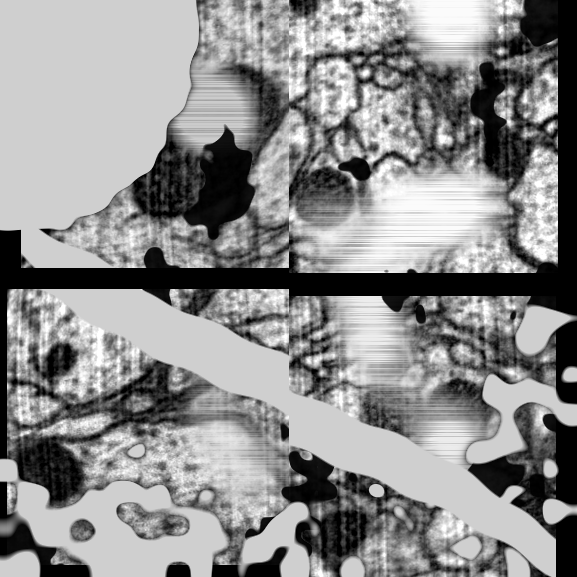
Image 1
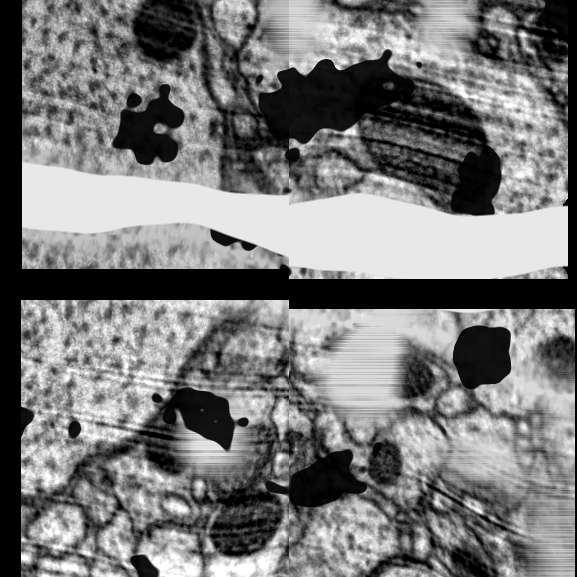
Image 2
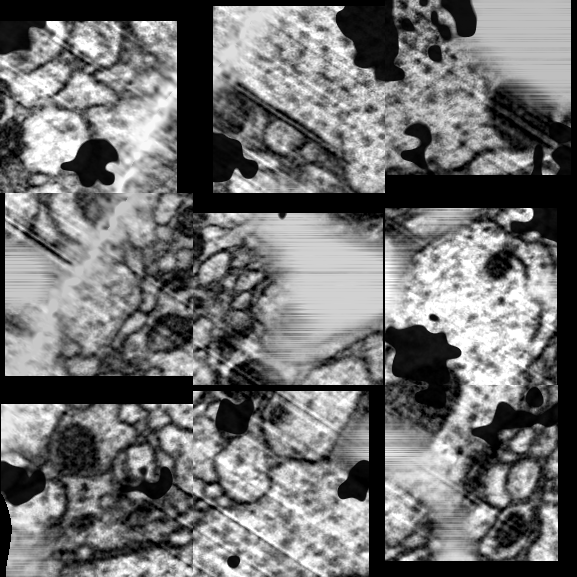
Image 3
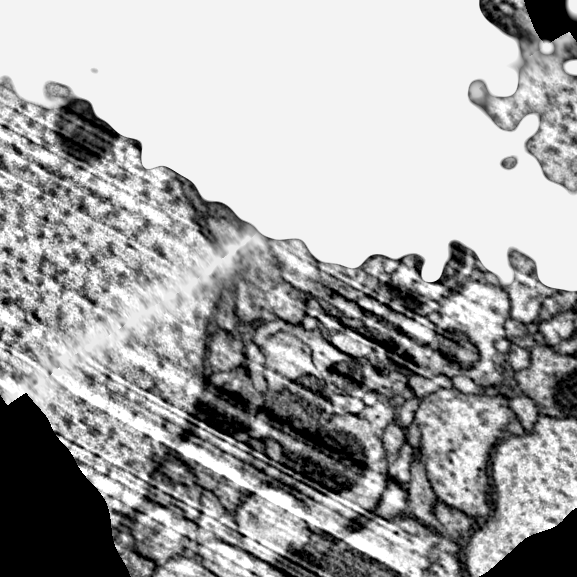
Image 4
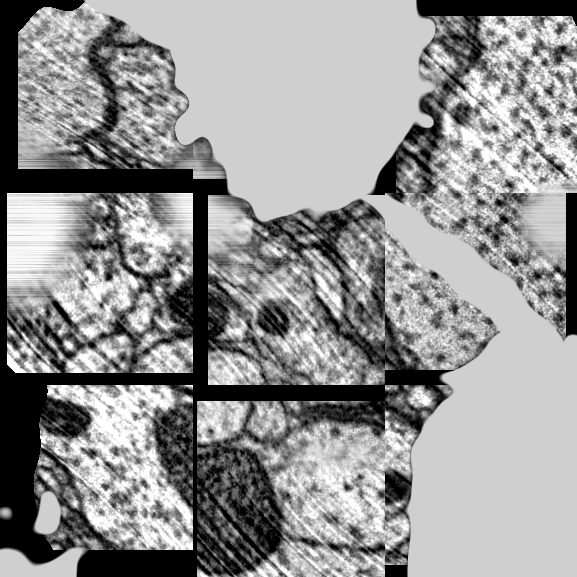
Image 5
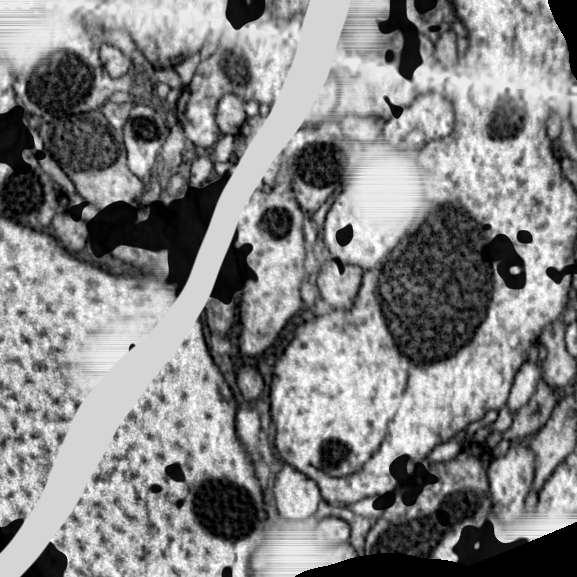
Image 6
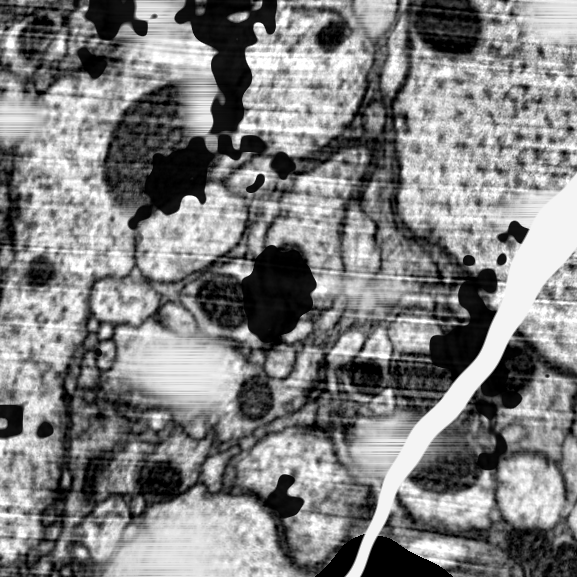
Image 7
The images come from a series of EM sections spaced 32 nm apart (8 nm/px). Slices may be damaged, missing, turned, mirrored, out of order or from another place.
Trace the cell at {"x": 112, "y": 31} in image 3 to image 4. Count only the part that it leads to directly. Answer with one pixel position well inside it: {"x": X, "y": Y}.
{"x": 160, "y": 533}

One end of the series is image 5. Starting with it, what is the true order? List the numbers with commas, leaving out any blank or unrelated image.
5, 6, 2, 7, 1, 4, 3

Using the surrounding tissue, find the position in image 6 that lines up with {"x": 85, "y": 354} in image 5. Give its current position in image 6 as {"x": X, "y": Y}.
{"x": 419, "y": 106}

